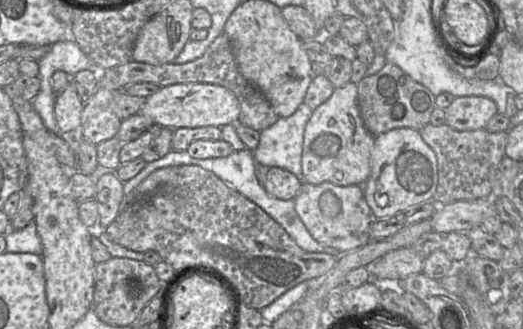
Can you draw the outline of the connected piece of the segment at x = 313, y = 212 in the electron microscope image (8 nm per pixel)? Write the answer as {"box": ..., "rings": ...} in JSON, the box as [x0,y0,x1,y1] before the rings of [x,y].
{"box":[294,182,377,253],"rings":[[[304,182],[294,201],[301,221],[320,244],[347,253],[370,242],[369,226],[377,218],[365,200],[363,186],[338,186],[330,182],[313,185]]]}

